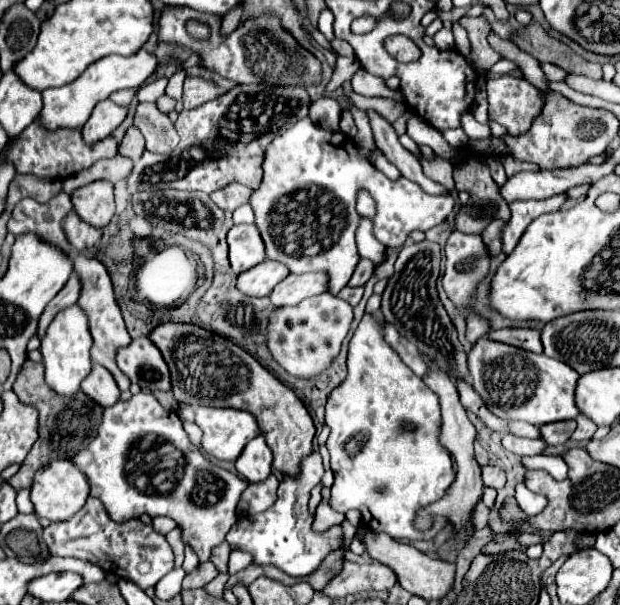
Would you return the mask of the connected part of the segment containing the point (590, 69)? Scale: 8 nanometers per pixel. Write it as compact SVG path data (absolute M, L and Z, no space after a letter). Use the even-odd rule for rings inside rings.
M536 22L512 32L510 42L514 42L520 50L532 54L540 62L556 64L570 74L582 74L582 76L588 76L588 78L594 78L594 80L602 78L602 66L598 62L588 62L582 56L574 54L570 46L552 38Z

